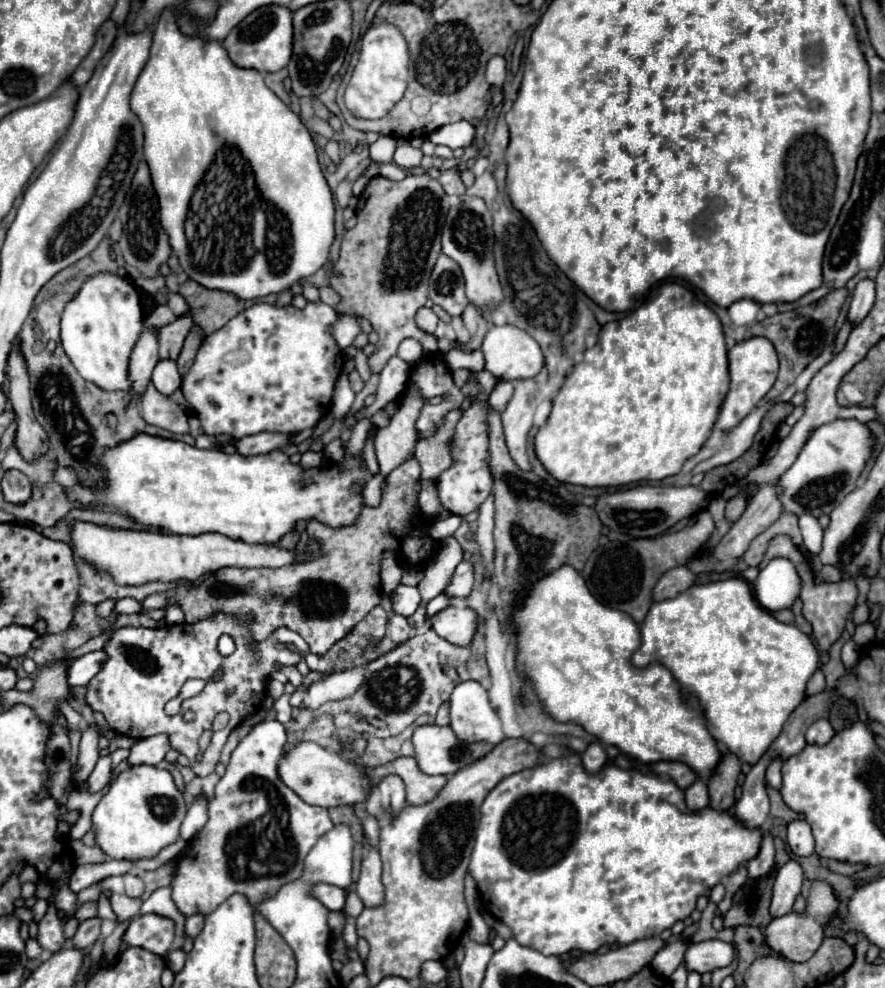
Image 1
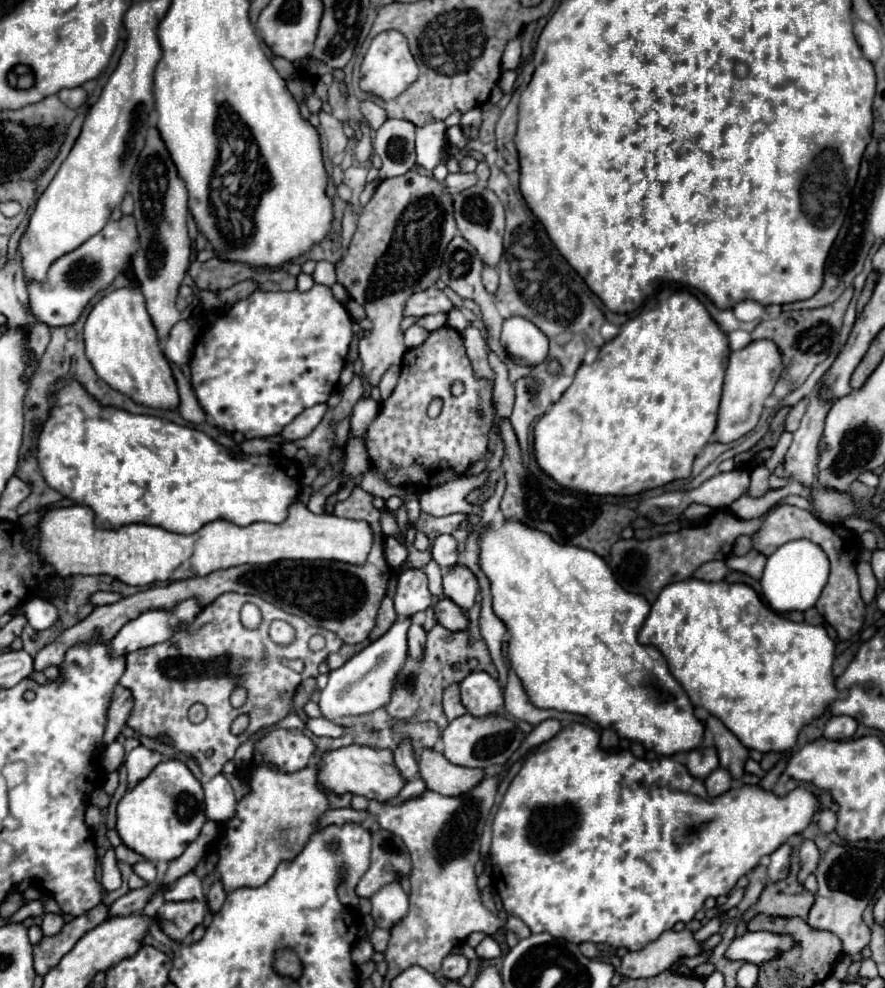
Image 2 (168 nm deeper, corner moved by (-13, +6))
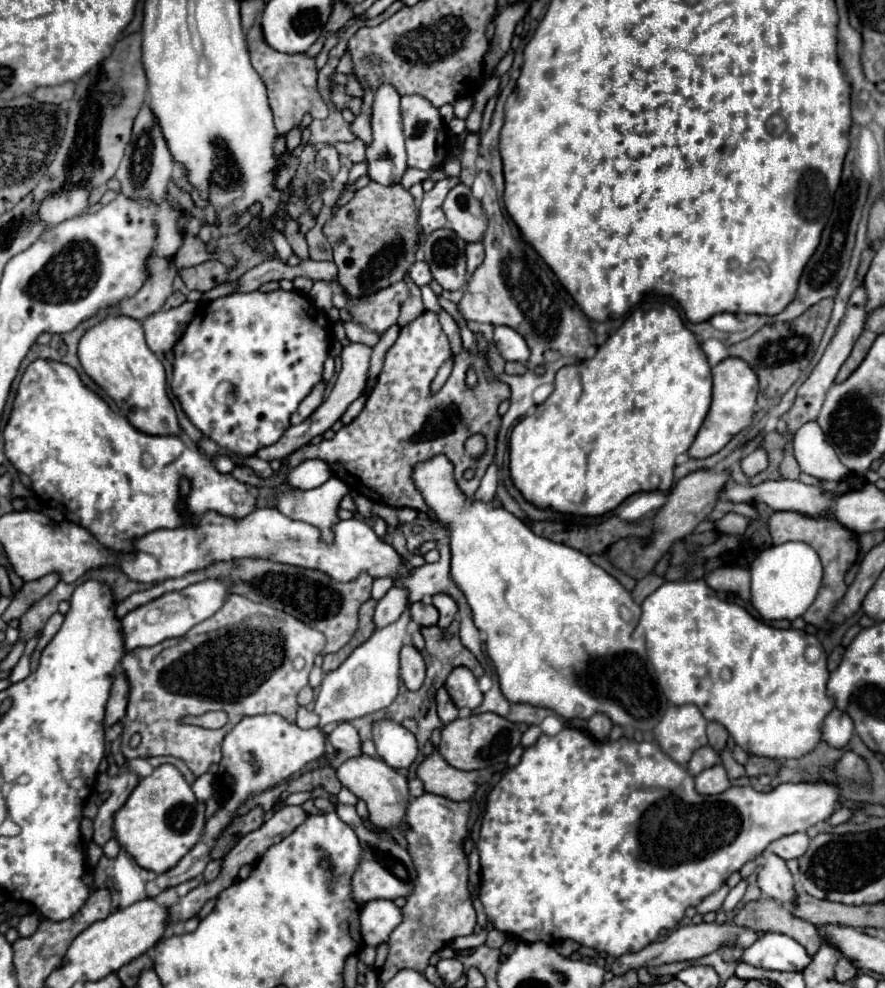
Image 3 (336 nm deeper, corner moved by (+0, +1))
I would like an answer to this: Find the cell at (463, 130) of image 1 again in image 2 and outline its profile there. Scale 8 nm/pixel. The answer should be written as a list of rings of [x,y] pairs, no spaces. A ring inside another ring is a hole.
[[[473,108],[461,116],[461,128],[479,128],[481,126],[481,110]]]

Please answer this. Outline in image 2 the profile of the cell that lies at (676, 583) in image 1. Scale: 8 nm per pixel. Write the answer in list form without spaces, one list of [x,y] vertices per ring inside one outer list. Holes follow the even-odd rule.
[[[713,560],[713,562],[705,562],[703,566],[699,566],[699,570],[695,570],[695,574],[693,574],[691,578],[707,580],[707,582],[715,582],[715,580],[723,580],[727,572],[729,572],[729,568],[725,566],[725,562],[721,562],[721,560]]]

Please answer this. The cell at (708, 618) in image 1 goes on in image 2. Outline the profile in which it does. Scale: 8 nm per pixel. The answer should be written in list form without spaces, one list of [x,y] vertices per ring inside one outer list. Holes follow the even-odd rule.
[[[683,580],[683,582],[673,582],[669,586],[665,586],[659,594],[659,598],[655,600],[655,604],[651,606],[651,614],[647,618],[647,622],[643,624],[641,632],[639,632],[639,642],[647,644],[647,646],[655,646],[657,650],[661,650],[661,654],[667,658],[669,668],[673,672],[673,676],[681,682],[681,686],[685,688],[685,692],[689,694],[689,700],[693,702],[693,706],[697,708],[705,708],[709,714],[713,714],[715,718],[719,718],[747,748],[759,750],[763,754],[767,752],[787,752],[797,744],[797,736],[799,730],[807,724],[811,724],[817,716],[821,716],[825,712],[825,708],[829,706],[829,702],[845,696],[845,692],[835,690],[833,684],[833,674],[831,674],[831,666],[833,666],[833,658],[835,658],[835,644],[833,640],[827,636],[823,626],[813,626],[807,622],[791,622],[787,618],[781,618],[777,612],[773,612],[767,604],[763,604],[757,596],[757,592],[747,586],[747,584],[729,584],[725,580],[721,582],[703,582],[703,580]]]

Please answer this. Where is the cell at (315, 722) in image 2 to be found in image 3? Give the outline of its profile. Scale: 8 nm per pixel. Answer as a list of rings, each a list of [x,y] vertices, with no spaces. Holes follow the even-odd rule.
[[[340,723],[330,735],[328,741],[332,743],[332,747],[336,749],[334,759],[330,761],[330,767],[336,769],[340,767],[346,759],[350,757],[358,757],[362,755],[362,741],[358,737],[358,731],[350,725],[350,723]]]

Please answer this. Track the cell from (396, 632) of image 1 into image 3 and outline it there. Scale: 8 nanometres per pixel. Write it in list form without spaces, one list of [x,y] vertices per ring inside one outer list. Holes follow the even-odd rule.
[[[404,647],[400,653],[400,675],[410,691],[418,691],[424,683],[426,667],[418,649]]]

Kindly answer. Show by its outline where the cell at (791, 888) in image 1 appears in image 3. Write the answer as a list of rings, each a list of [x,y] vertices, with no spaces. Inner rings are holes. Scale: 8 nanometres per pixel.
[[[794,833],[794,835],[784,835],[782,839],[776,839],[774,843],[768,845],[768,849],[782,859],[798,859],[806,853],[808,843],[810,839],[806,833]]]

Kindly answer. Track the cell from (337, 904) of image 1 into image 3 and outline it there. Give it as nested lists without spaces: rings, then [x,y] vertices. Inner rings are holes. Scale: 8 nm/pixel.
[[[338,803],[336,813],[344,823],[348,823],[358,833],[360,843],[364,847],[364,857],[362,857],[364,861],[360,863],[360,867],[356,869],[354,879],[352,879],[352,887],[354,887],[352,889],[352,899],[360,901],[360,903],[366,903],[366,901],[372,901],[372,899],[394,901],[398,897],[408,897],[410,891],[414,891],[414,879],[418,877],[418,873],[414,871],[414,863],[410,859],[410,853],[402,845],[398,845],[394,841],[384,841],[378,835],[374,835],[370,829],[366,829],[362,819],[358,817],[354,805]]]

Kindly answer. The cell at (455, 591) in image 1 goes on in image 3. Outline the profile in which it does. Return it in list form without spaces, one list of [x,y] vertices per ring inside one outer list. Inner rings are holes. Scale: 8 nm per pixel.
[[[442,593],[440,595],[434,595],[434,607],[440,613],[440,619],[438,619],[436,625],[438,627],[448,627],[452,623],[452,619],[454,619],[456,611],[458,611],[454,599],[450,599],[448,595],[442,595]]]

